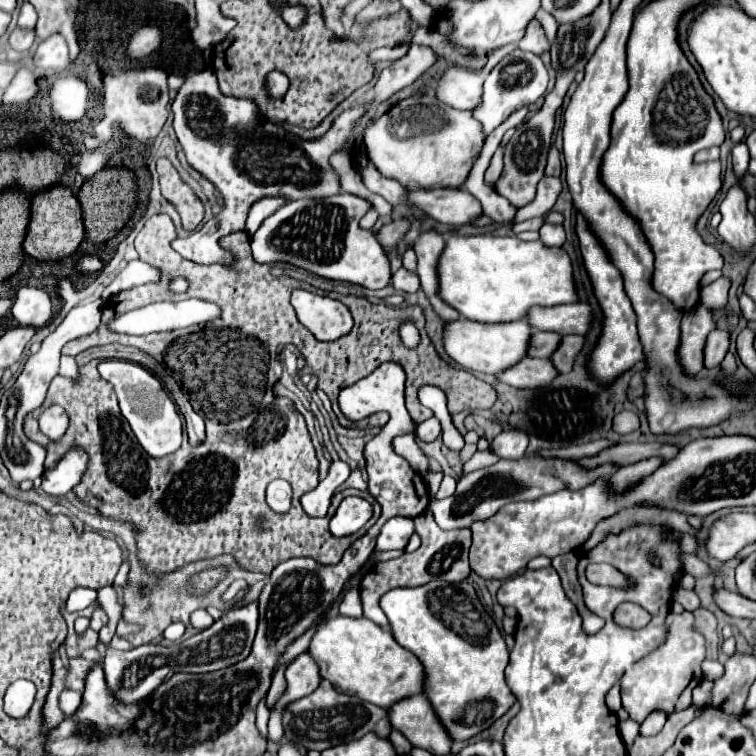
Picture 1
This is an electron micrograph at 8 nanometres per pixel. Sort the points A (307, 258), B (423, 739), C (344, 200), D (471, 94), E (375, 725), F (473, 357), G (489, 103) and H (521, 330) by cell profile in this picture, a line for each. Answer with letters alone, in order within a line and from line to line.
A C
B
D
E
F H
G

